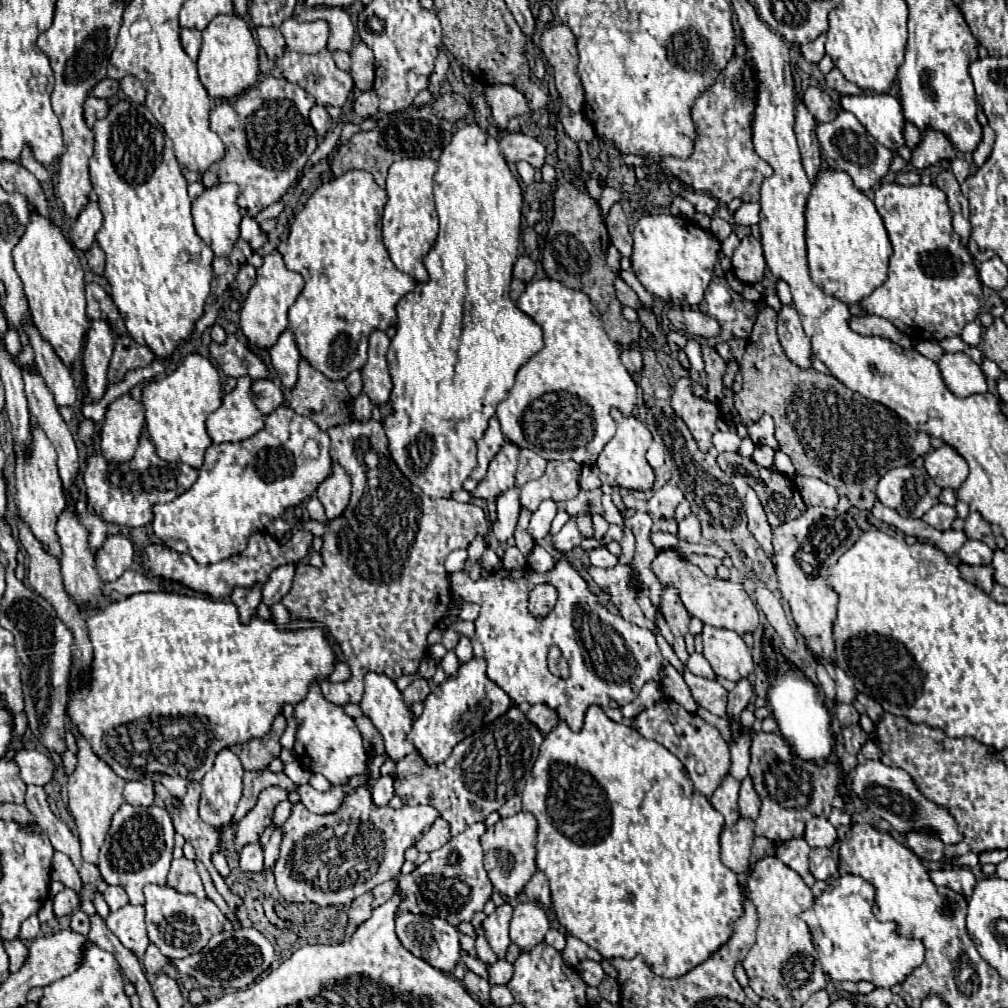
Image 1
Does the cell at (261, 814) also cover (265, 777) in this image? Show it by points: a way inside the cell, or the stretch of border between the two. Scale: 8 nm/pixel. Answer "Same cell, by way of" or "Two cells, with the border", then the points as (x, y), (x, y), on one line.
Two cells, with the border (237, 824), (255, 807), (263, 790), (278, 786), (288, 793)

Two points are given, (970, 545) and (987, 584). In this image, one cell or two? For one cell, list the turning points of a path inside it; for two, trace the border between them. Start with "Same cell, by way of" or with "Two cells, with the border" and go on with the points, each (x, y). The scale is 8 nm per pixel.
Two cells, with the border (957, 562), (968, 564), (969, 566), (991, 565)

